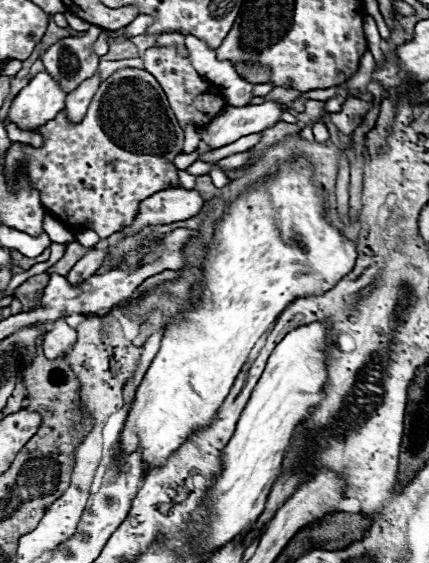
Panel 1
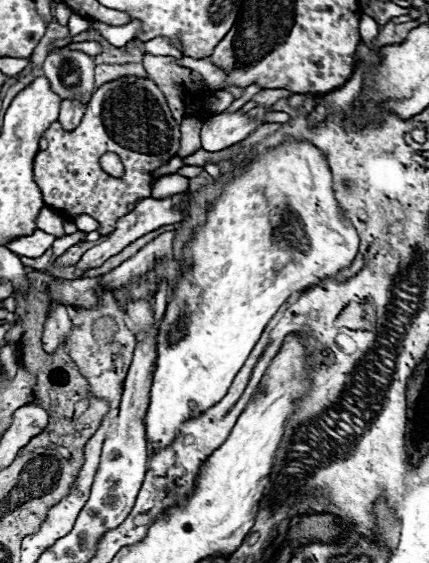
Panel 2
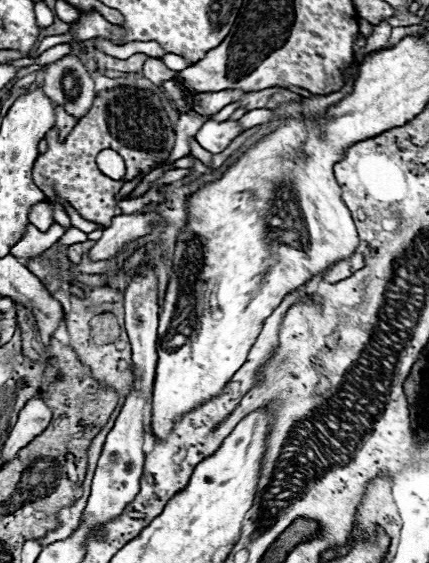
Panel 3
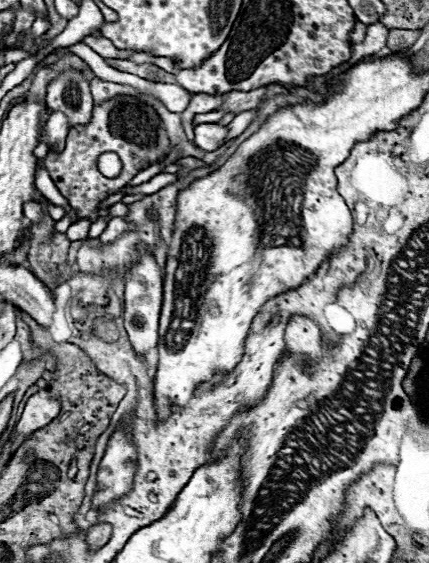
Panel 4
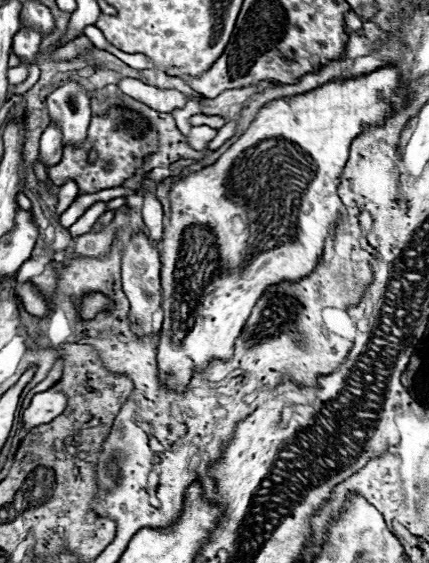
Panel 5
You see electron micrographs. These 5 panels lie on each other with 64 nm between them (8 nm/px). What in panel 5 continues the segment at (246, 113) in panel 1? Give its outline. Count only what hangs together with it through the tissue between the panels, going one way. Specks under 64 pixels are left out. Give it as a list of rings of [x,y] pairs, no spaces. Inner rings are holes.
[[[194,126],[190,128],[190,134],[186,136],[186,142],[194,148],[194,150],[204,150],[206,144],[216,136],[218,130],[210,128],[210,126]]]

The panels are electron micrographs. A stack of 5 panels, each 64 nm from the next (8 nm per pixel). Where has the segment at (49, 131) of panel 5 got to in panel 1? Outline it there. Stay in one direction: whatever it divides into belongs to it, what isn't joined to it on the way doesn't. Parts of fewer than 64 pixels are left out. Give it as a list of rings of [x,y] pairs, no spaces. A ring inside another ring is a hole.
[[[92,76],[90,80],[86,80],[84,84],[80,84],[72,94],[66,96],[66,118],[68,122],[80,122],[86,114],[86,108],[94,96],[94,92],[98,90],[98,76]]]

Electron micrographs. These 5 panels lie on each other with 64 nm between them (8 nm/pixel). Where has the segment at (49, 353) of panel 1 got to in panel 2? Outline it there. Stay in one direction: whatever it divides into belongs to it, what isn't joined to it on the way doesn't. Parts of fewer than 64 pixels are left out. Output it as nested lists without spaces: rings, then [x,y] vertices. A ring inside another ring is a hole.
[[[54,304],[48,310],[46,320],[44,320],[44,336],[42,336],[44,350],[46,352],[54,352],[56,346],[62,344],[68,338],[70,328],[72,328],[72,324],[70,324],[70,318],[66,314],[66,306]]]

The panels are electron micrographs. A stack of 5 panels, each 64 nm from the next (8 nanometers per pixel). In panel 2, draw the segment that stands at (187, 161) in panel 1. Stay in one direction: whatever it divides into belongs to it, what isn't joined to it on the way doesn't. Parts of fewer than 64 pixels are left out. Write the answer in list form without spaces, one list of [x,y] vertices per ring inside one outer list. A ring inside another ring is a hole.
[[[175,156],[174,158],[171,158],[164,166],[156,170],[153,177],[159,178],[164,175],[174,174],[184,165],[184,158]]]

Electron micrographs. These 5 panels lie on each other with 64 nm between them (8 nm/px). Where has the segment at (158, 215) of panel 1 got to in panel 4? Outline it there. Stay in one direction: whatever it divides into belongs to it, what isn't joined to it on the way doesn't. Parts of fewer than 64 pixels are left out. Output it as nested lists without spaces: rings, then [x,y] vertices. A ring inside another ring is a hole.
[[[112,218],[112,220],[108,222],[108,226],[106,226],[106,230],[102,232],[100,240],[102,240],[102,242],[112,242],[114,238],[118,238],[122,232],[126,232],[126,230],[130,230],[130,228],[132,228],[132,226],[126,224],[122,218]]]

